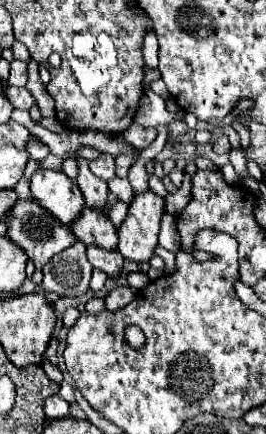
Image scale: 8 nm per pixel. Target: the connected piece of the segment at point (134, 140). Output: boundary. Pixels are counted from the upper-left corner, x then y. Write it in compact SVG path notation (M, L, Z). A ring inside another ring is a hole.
M132 122L132 124L126 128L126 132L122 132L122 134L124 134L124 140L126 140L130 146L140 148L140 150L148 148L148 146L156 140L156 128L144 128L144 126L136 124L136 122Z

